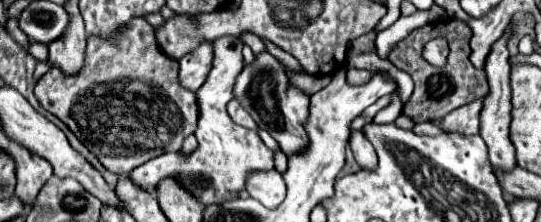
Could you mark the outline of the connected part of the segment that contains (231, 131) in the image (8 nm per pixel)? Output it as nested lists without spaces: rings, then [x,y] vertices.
[[[223,36],[213,42],[213,48],[215,48],[213,68],[207,76],[207,82],[197,90],[201,114],[195,136],[199,146],[189,156],[173,152],[137,166],[129,174],[129,180],[137,188],[145,192],[155,192],[157,184],[163,178],[175,178],[203,206],[211,206],[235,200],[239,192],[245,190],[245,182],[251,172],[273,170],[273,152],[263,144],[259,134],[255,130],[237,126],[227,114],[227,104],[233,100],[233,82],[237,80],[237,74],[243,70],[243,54],[241,54],[243,44],[235,36]]]

